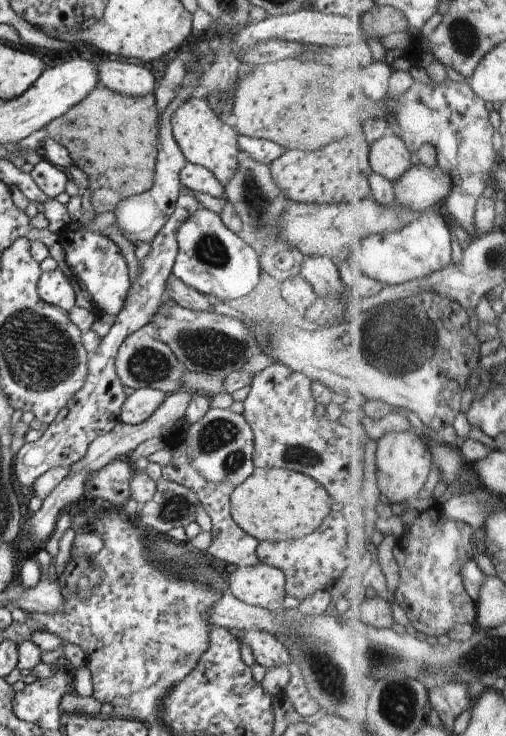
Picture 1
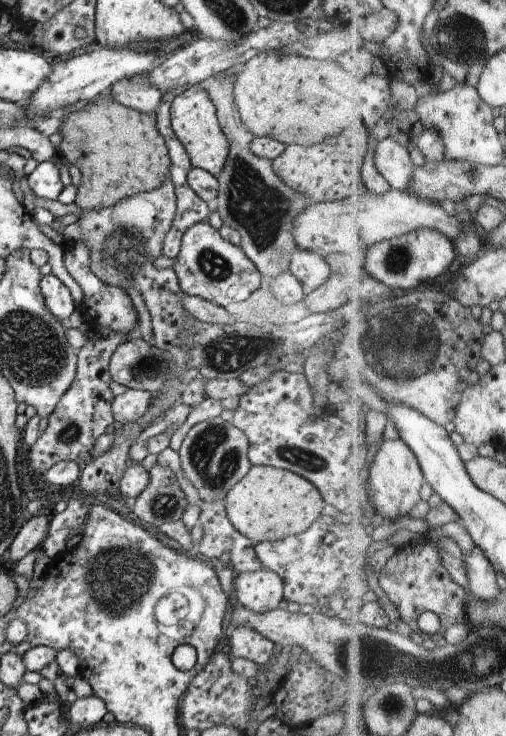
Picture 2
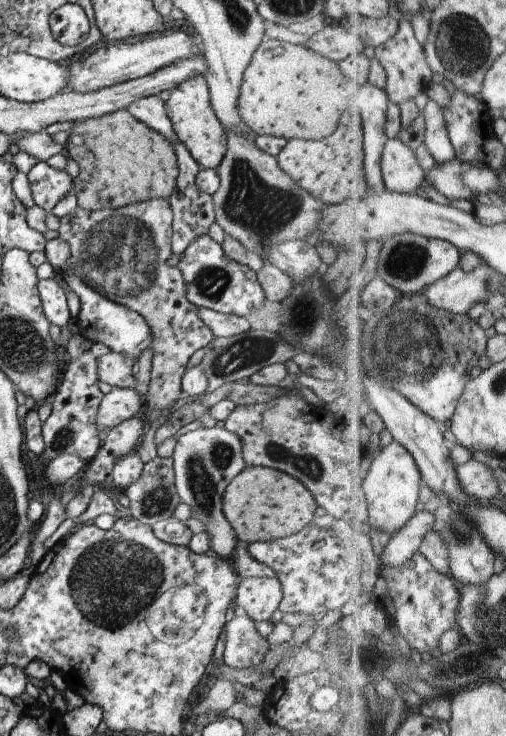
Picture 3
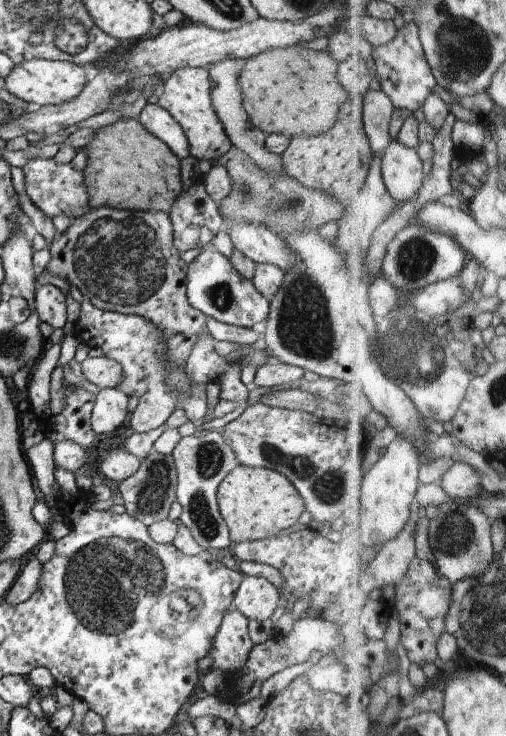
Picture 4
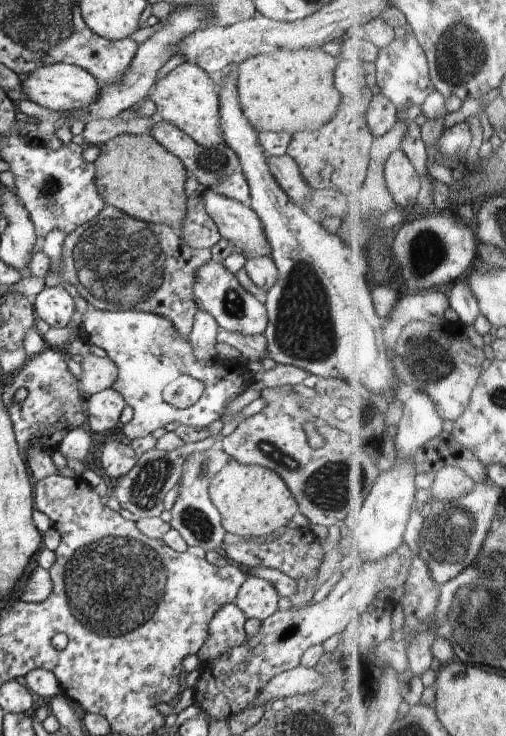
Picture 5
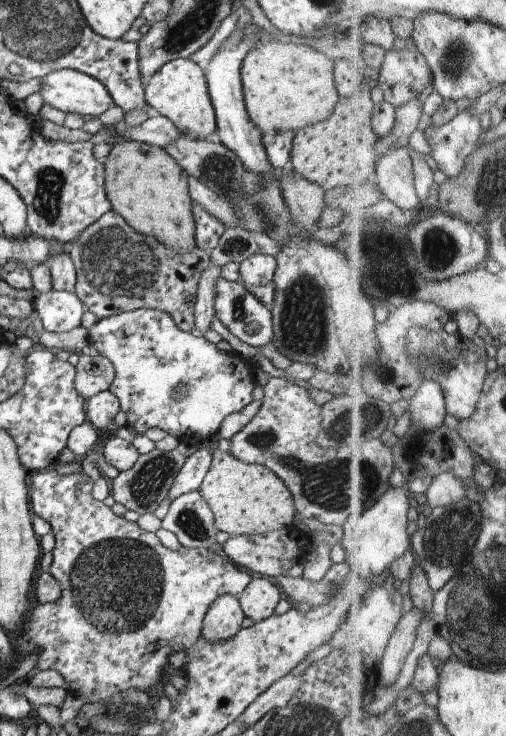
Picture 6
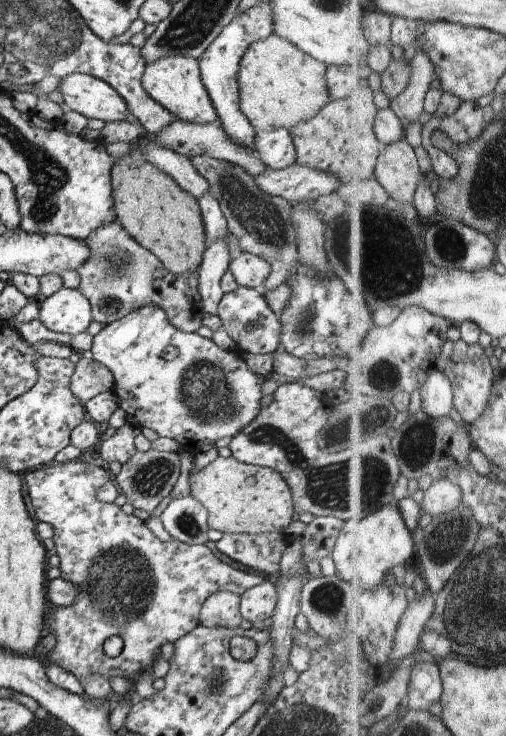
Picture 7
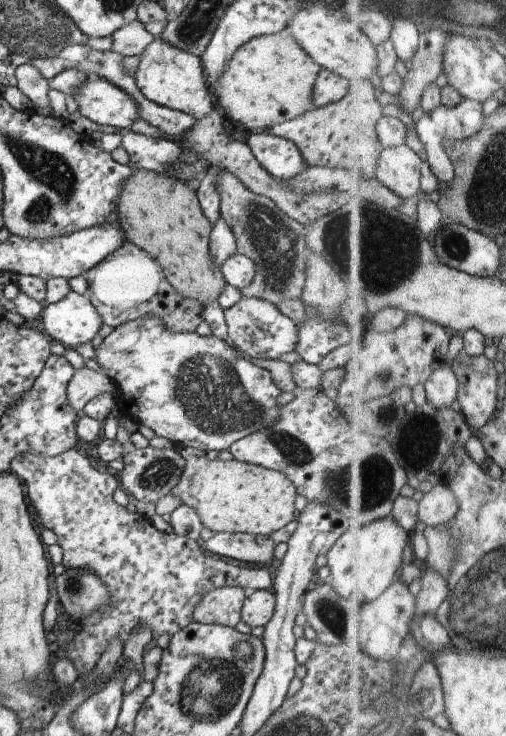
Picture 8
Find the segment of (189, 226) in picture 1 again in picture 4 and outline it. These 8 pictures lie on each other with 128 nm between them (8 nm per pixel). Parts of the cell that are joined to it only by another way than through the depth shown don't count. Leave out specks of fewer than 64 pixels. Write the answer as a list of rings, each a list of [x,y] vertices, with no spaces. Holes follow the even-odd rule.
[[[204,250],[187,266],[187,300],[207,318],[219,322],[252,329],[255,324],[267,320],[269,301],[258,292],[252,280],[243,278],[226,256],[218,250]]]

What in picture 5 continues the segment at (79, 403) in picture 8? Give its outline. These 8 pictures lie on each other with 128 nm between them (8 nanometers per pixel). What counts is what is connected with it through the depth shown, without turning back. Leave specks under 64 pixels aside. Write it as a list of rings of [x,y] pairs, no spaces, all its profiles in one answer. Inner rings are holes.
[[[91,353],[84,356],[80,374],[80,390],[86,397],[111,389],[117,380],[117,367],[108,357],[99,358]]]

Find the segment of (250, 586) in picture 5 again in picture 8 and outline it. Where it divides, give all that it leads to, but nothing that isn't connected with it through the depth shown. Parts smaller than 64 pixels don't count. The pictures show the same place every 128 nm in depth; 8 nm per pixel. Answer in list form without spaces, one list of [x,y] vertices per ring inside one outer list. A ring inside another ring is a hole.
[[[263,589],[247,596],[241,609],[242,628],[251,630],[266,627],[275,612],[275,594]]]

